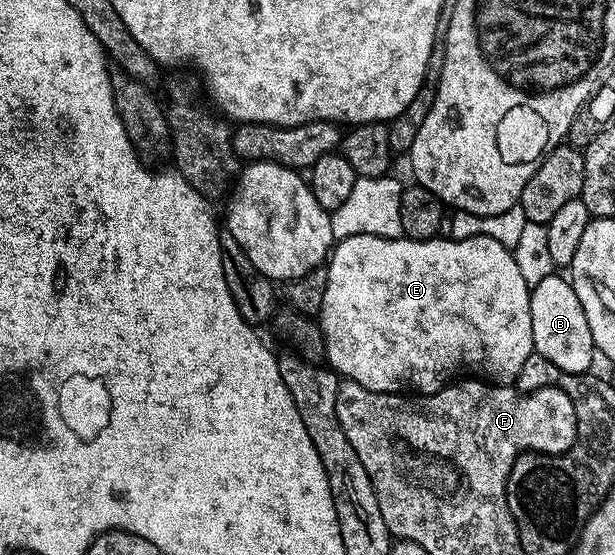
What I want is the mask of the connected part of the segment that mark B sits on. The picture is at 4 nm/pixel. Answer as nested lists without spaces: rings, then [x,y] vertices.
[[[553,273],[532,287],[529,298],[529,324],[532,346],[555,367],[570,374],[588,373],[597,351],[593,344],[589,322],[581,306],[578,289],[561,274]]]

